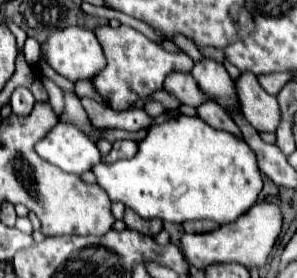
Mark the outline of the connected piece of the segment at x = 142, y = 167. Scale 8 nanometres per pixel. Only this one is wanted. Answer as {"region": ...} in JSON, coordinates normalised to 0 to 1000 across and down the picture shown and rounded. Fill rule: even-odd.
{"region":[[[606,414],[539,450],[512,450],[498,486],[465,514],[465,550],[444,572],[391,579],[377,594],[330,586],[310,601],[323,658],[370,701],[377,730],[411,723],[485,788],[545,788],[579,802],[620,802],[640,788],[714,788],[741,809],[788,795],[862,737],[882,687],[882,629],[869,608],[862,550],[815,493],[795,493],[747,464],[714,464],[673,421]]]}

